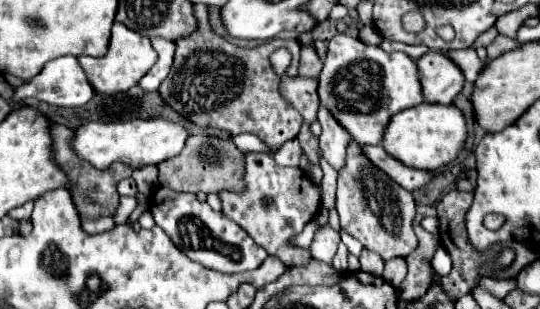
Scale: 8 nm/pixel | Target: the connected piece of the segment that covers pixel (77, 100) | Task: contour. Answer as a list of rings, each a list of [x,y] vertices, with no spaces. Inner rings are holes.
[[[58,57],[44,65],[44,69],[16,87],[16,99],[40,99],[58,107],[82,107],[94,95],[76,57]]]

